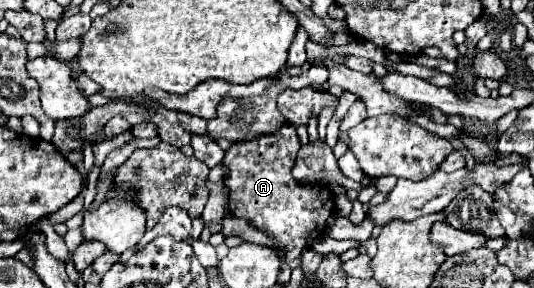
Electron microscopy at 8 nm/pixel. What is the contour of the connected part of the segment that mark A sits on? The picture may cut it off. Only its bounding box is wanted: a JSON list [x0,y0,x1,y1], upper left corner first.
[222,123,334,269]

